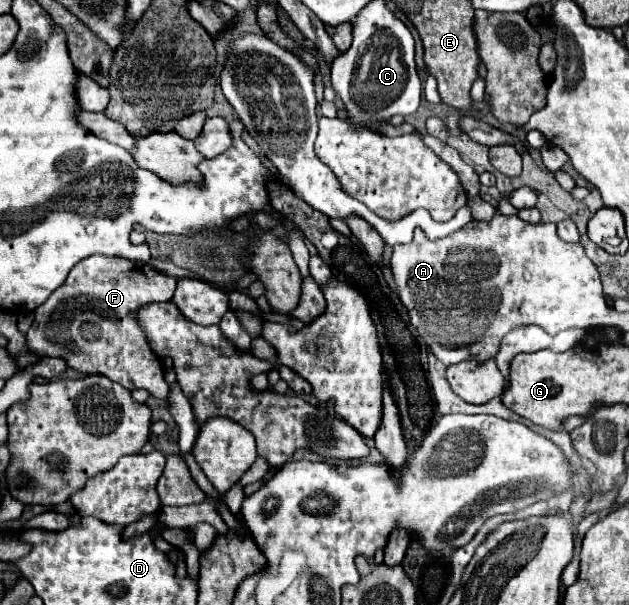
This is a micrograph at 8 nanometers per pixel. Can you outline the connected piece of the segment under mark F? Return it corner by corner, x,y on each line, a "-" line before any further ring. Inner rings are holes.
89,256
75,264
65,284
35,310
35,320
25,336
25,350
37,356
65,358
69,368
81,374
101,374
125,388
145,388
151,396
165,400
169,386
161,360
151,352
145,334
137,328
135,312
149,302
169,302
175,284
177,278
165,276
143,262

